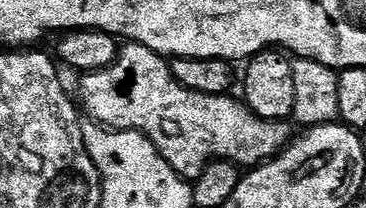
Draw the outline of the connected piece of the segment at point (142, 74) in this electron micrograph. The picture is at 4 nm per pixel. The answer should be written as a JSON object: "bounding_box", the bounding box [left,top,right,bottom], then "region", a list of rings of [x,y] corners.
{"bounding_box":[81,42,292,178],"region":[[[133,42],[123,43],[121,45],[118,57],[116,58],[116,62],[112,66],[108,66],[107,68],[101,68],[98,72],[92,72],[92,73],[83,75],[81,77],[81,79],[82,79],[82,100],[83,100],[83,101],[81,100],[81,103],[84,105],[84,108],[85,108],[84,103],[86,103],[87,110],[90,111],[92,115],[94,115],[91,117],[93,117],[93,119],[95,121],[97,121],[97,123],[99,123],[107,128],[113,128],[115,130],[121,130],[124,132],[142,132],[142,133],[144,133],[146,135],[146,137],[148,137],[149,140],[151,140],[151,142],[157,146],[158,153],[161,156],[163,156],[163,158],[165,158],[165,160],[167,162],[169,162],[171,164],[171,166],[174,167],[175,170],[177,170],[177,172],[179,172],[179,174],[181,174],[181,176],[185,176],[187,178],[198,177],[198,175],[200,175],[202,173],[202,171],[208,167],[209,164],[214,163],[214,161],[217,159],[229,160],[231,164],[237,164],[239,166],[245,166],[245,164],[250,164],[250,165],[246,165],[246,166],[257,166],[257,165],[259,165],[267,160],[274,159],[274,157],[277,156],[278,153],[281,152],[283,148],[287,147],[287,145],[289,145],[291,143],[291,140],[292,140],[292,135],[290,136],[290,128],[289,128],[291,125],[289,123],[287,123],[287,121],[285,121],[285,120],[261,120],[260,117],[257,114],[255,114],[255,112],[253,112],[250,108],[246,107],[245,103],[243,103],[243,101],[241,99],[233,100],[233,98],[232,98],[233,95],[230,95],[230,94],[227,94],[225,96],[209,96],[208,94],[200,94],[199,92],[193,92],[192,90],[188,90],[187,88],[184,88],[180,82],[176,82],[176,78],[172,74],[172,70],[170,69],[170,65],[168,63],[167,57],[159,56],[157,52],[153,52],[152,49],[150,49],[148,46],[144,46],[143,44],[136,44]]]}

